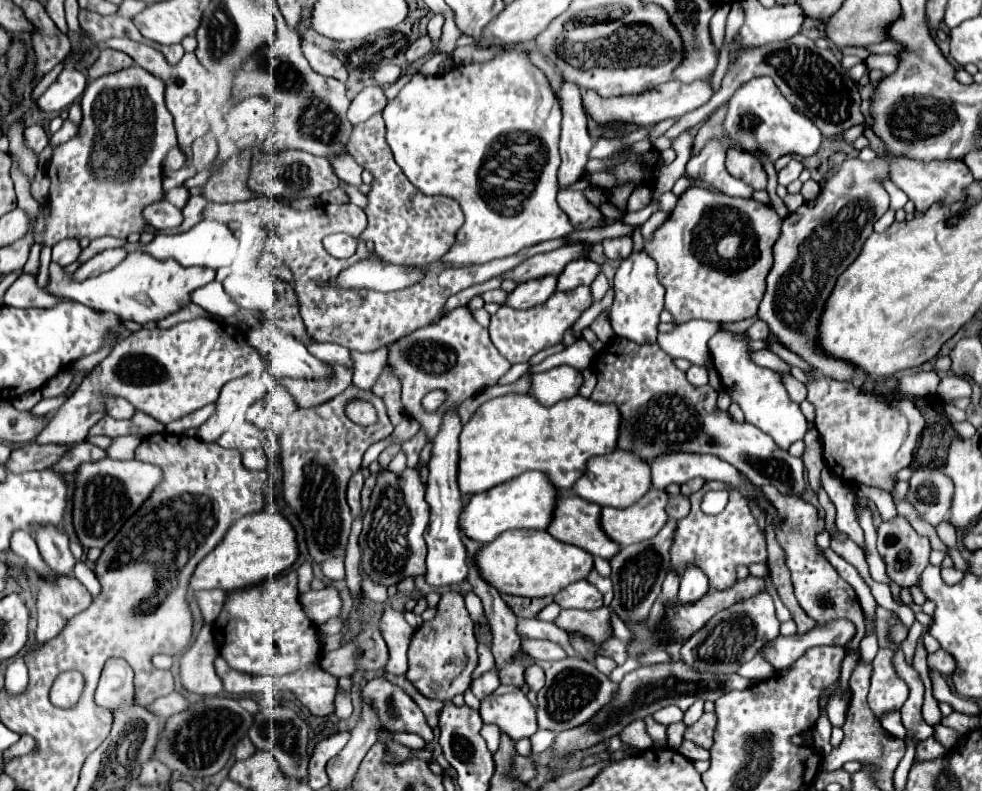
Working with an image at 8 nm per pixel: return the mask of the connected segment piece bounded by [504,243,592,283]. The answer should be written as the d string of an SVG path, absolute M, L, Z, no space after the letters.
M586 243L564 245L556 251L530 257L528 261L520 263L516 269L508 271L504 275L504 279L516 279L516 281L524 283L524 281L530 281L530 279L536 279L536 277L542 277L542 275L560 275L570 261L584 259L590 251L592 251L592 247L586 245Z

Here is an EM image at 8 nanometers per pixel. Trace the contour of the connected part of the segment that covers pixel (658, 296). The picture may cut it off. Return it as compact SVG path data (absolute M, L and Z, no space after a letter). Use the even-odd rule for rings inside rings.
M640 249L622 261L614 277L614 303L610 307L610 323L618 337L626 337L638 345L656 343L660 311L664 309L664 287L660 285L652 257Z

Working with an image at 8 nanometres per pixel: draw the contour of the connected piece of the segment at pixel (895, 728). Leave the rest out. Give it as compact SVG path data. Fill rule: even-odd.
M898 711L884 713L884 715L880 717L880 725L882 725L882 727L888 731L888 733L892 733L894 737L900 737L900 739L904 739L904 735L906 735L906 731L904 731L904 727L902 727L900 713L898 713Z

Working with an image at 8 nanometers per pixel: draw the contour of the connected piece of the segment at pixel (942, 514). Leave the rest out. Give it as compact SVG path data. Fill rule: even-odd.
M918 469L909 480L908 501L918 511L918 515L930 523L940 525L948 515L948 505L952 501L952 481L944 477L942 471Z

